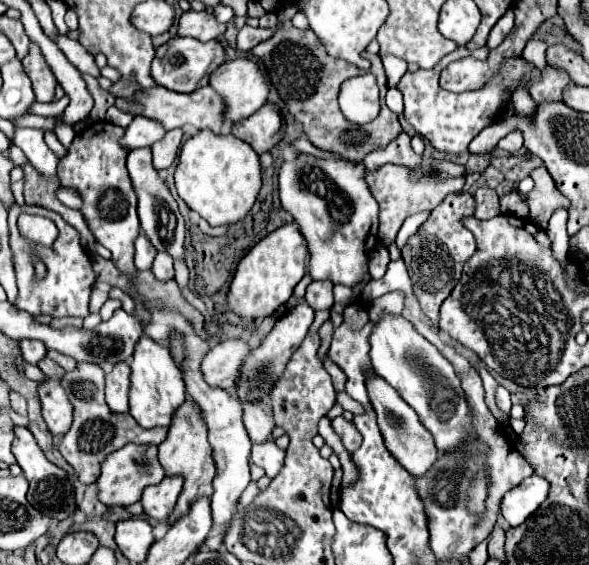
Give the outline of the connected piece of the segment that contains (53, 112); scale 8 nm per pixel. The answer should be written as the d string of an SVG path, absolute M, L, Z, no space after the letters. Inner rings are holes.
M64 95L60 100L52 103L39 103L35 101L30 109L30 114L41 116L58 116L60 115L69 104L69 97Z

